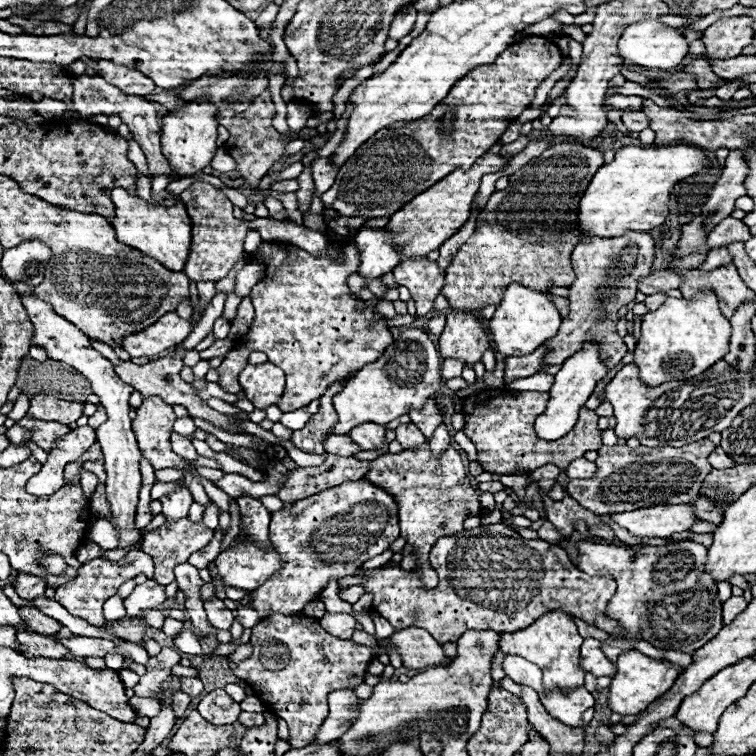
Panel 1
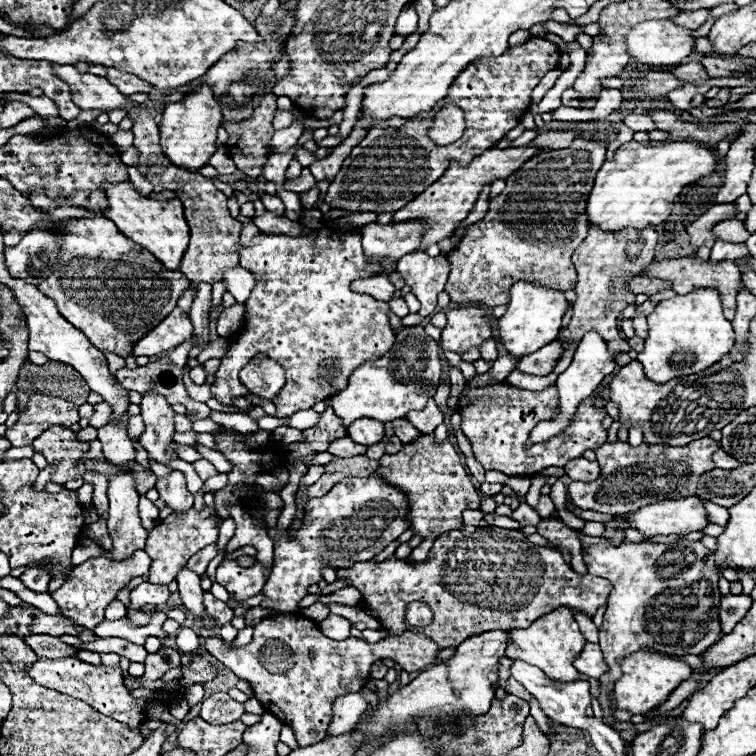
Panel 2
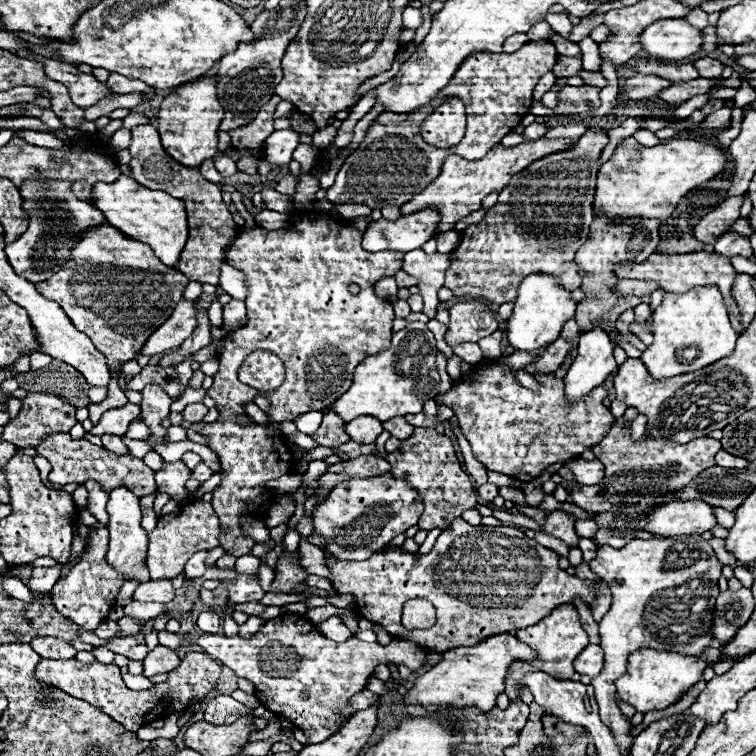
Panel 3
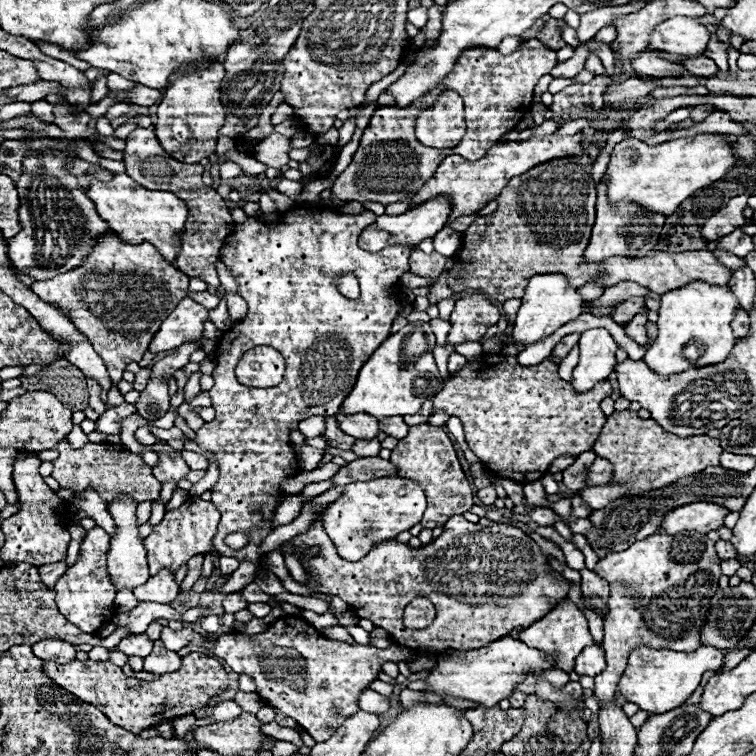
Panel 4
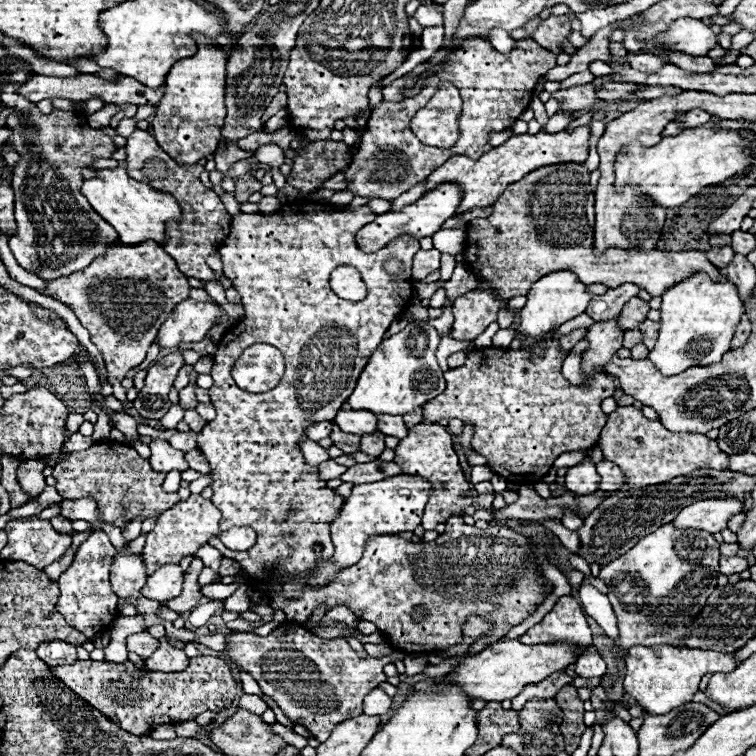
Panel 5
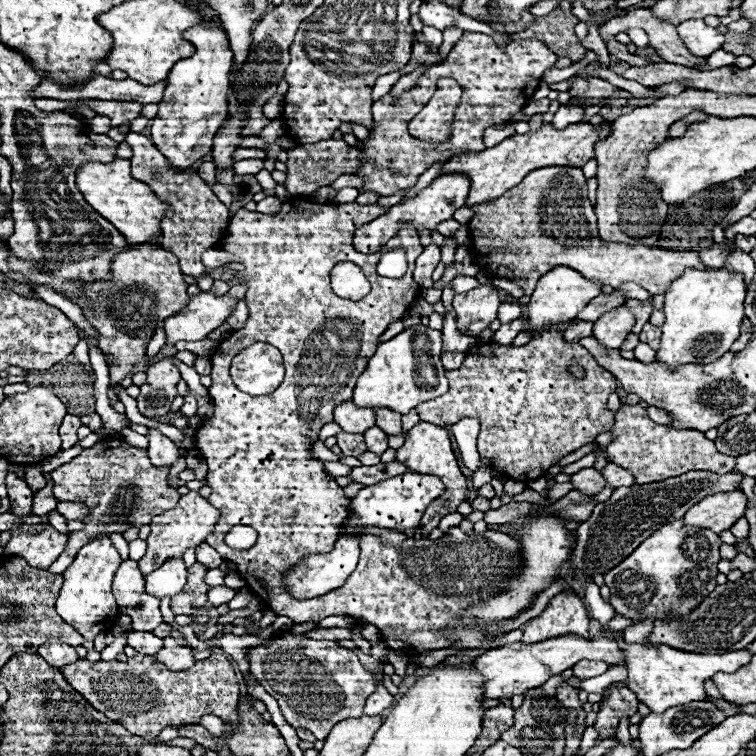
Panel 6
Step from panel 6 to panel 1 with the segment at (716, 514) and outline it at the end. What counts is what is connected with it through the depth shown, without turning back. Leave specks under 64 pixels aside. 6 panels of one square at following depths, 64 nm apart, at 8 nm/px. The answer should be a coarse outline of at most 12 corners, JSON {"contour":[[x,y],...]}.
{"contour":[[692,504],[610,514],[638,538],[666,538],[696,522]]}

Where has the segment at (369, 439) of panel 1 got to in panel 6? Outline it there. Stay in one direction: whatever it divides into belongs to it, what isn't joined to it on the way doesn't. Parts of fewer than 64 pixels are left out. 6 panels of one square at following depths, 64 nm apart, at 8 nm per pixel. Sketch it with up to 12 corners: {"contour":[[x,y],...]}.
{"contour":[[348,400],[334,410],[344,432],[364,434],[376,424],[372,408]]}

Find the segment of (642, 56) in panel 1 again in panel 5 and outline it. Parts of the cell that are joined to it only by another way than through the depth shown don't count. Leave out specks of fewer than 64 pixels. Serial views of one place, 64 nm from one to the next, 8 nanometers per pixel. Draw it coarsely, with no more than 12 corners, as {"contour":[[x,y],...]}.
{"contour":[[678,18],[652,40],[690,56],[706,56],[718,44],[710,26]]}

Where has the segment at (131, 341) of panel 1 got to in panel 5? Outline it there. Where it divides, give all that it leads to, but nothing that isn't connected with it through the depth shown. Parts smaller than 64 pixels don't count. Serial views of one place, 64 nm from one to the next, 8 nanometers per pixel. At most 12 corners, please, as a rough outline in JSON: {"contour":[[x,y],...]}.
{"contour":[[186,298],[164,320],[156,344],[198,342],[216,324],[218,304]]}

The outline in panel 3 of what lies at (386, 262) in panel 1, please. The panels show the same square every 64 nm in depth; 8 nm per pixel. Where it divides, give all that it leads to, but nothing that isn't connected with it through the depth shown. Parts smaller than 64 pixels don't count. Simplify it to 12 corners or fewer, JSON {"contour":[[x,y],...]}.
{"contour":[[430,208],[368,224],[366,252],[406,254],[434,236],[440,216]]}

